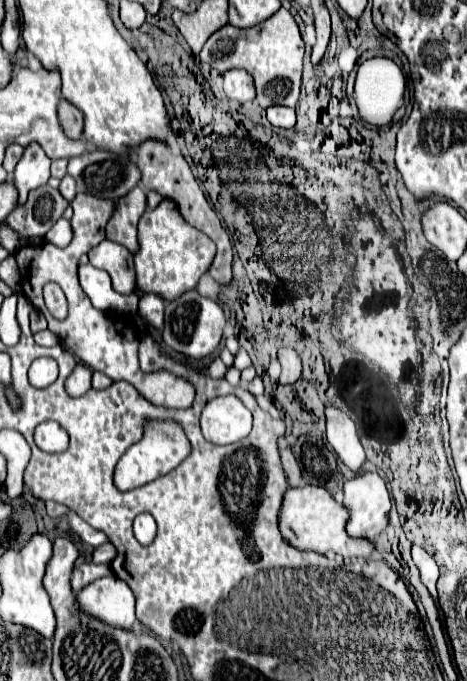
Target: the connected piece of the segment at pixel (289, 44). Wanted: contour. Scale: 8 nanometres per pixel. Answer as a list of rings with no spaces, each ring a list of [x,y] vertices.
[[[283,7],[265,23],[253,29],[237,29],[233,25],[221,27],[221,31],[209,37],[199,53],[199,59],[209,63],[219,73],[229,69],[245,69],[251,73],[257,87],[257,101],[263,109],[273,105],[297,105],[303,69],[303,39],[293,15]]]

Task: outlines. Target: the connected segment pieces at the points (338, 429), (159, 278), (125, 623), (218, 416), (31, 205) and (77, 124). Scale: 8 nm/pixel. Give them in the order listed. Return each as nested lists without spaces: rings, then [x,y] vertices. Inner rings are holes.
[[[331,405],[325,409],[325,417],[327,417],[327,443],[333,447],[333,451],[347,465],[349,471],[359,473],[367,457],[357,437],[353,419]]]
[[[163,199],[155,209],[147,209],[139,221],[139,249],[135,253],[137,289],[143,293],[155,293],[163,301],[173,301],[185,291],[195,289],[199,277],[209,269],[215,247],[207,235],[201,235],[195,227],[181,221],[181,215],[173,201]]]
[[[115,575],[89,583],[75,595],[75,601],[85,615],[109,627],[127,631],[135,623],[135,595],[131,587]]]
[[[235,395],[211,399],[201,415],[201,431],[215,445],[237,443],[251,431],[251,413]]]
[[[41,185],[29,193],[25,205],[9,213],[7,223],[23,237],[43,237],[53,227],[53,223],[63,215],[67,205],[69,203],[57,189]]]
[[[61,99],[57,115],[59,115],[59,123],[61,123],[63,133],[69,139],[81,139],[81,127],[83,127],[81,111],[77,111],[71,103],[65,103],[65,99]]]

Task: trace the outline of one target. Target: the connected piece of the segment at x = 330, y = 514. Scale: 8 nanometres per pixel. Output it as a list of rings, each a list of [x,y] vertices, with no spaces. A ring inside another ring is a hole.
[[[305,485],[285,491],[283,503],[279,509],[279,529],[283,539],[293,545],[299,551],[315,551],[315,553],[327,553],[333,551],[343,557],[363,557],[367,559],[373,553],[373,543],[363,539],[349,539],[345,533],[345,519],[347,511],[343,505],[339,505],[327,489],[317,485]]]

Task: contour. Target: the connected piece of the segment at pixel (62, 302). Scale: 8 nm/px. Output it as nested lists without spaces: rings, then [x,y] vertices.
[[[47,283],[43,287],[43,299],[45,299],[45,305],[47,305],[47,309],[51,311],[53,317],[63,319],[67,315],[67,299],[65,299],[65,295],[63,295],[59,285]]]

